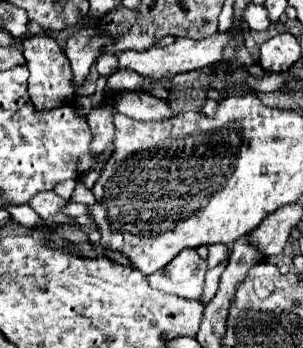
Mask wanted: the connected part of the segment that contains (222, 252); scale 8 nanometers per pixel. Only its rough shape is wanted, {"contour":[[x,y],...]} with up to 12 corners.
{"contour":[[208,245],[208,267],[228,261],[226,245]]}

